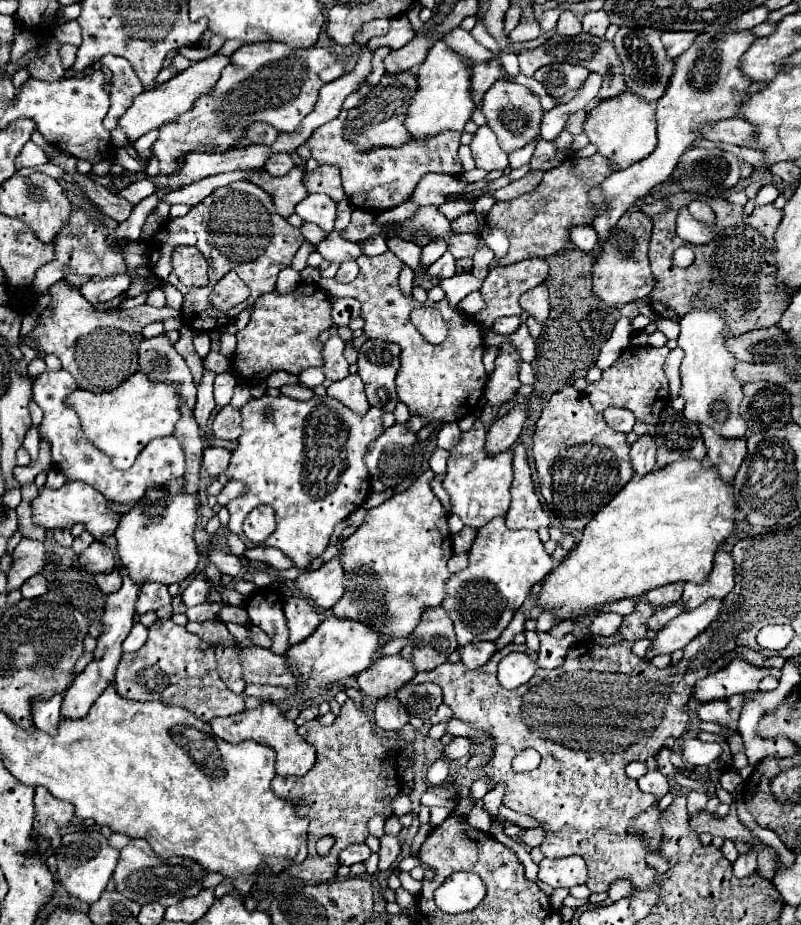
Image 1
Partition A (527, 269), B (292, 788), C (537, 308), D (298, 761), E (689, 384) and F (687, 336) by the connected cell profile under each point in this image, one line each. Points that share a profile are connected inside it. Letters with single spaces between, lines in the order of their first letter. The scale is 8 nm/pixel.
A
B
C
D
E F

